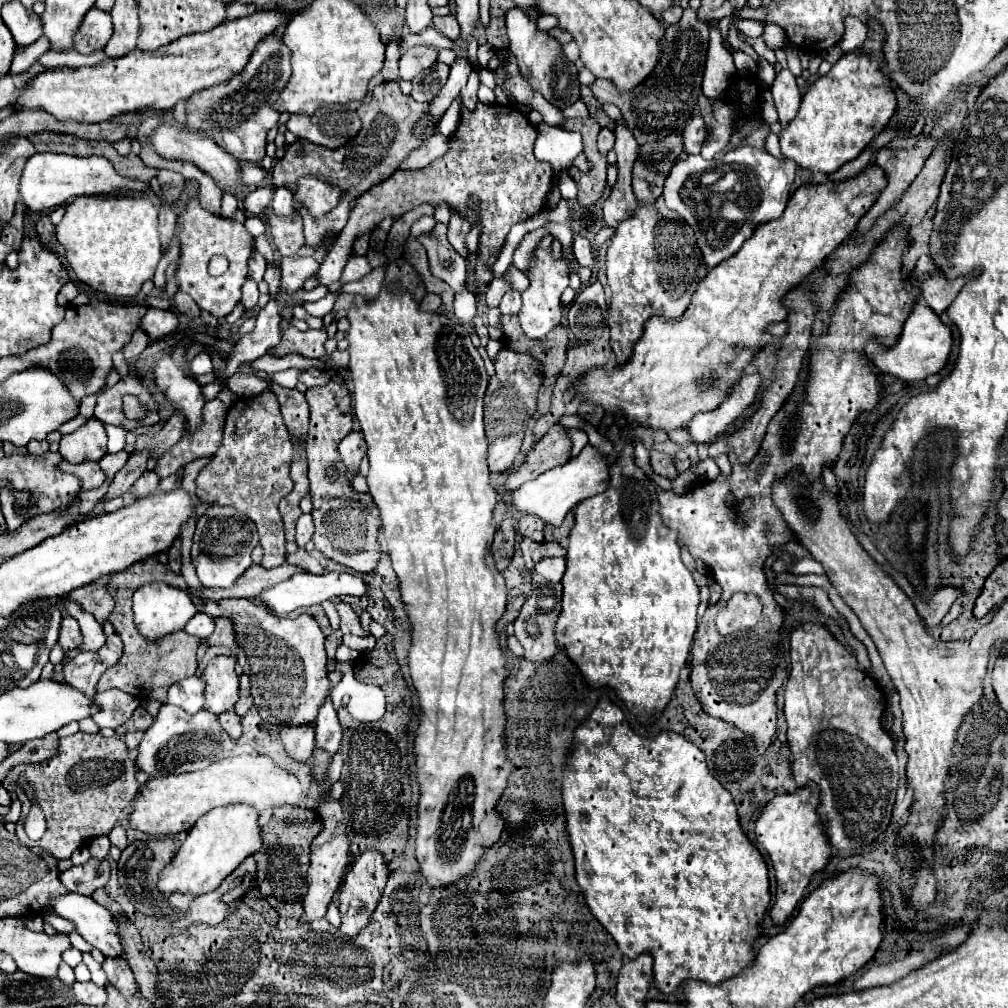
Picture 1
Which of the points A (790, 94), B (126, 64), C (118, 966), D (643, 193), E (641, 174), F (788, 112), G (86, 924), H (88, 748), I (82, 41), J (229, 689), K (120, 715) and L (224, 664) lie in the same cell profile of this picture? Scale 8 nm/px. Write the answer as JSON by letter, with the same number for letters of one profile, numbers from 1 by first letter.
{"A":1,"B":2,"C":3,"D":4,"E":4,"F":1,"G":5,"H":6,"I":7,"J":8,"K":9,"L":8}

